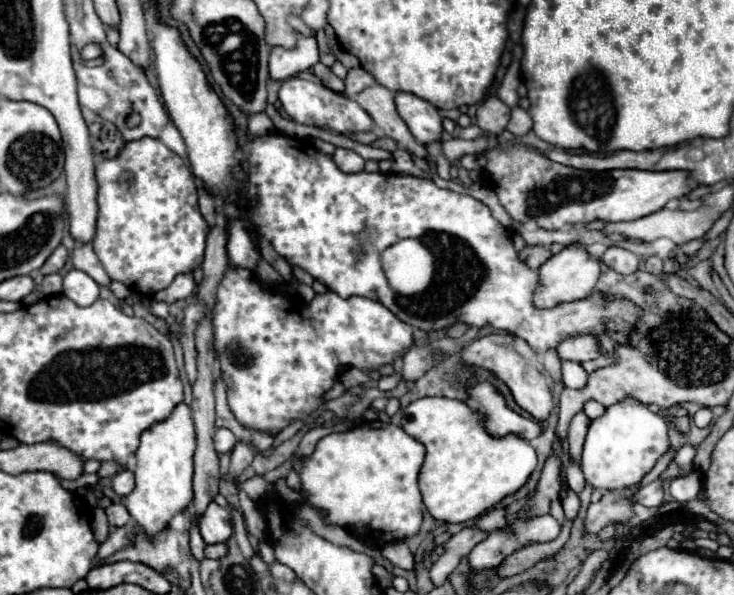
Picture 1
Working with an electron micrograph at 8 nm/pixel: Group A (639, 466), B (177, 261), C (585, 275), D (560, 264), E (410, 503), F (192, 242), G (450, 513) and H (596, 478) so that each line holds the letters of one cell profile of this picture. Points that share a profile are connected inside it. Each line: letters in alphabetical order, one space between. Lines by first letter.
A H
B F
C D
E
G

